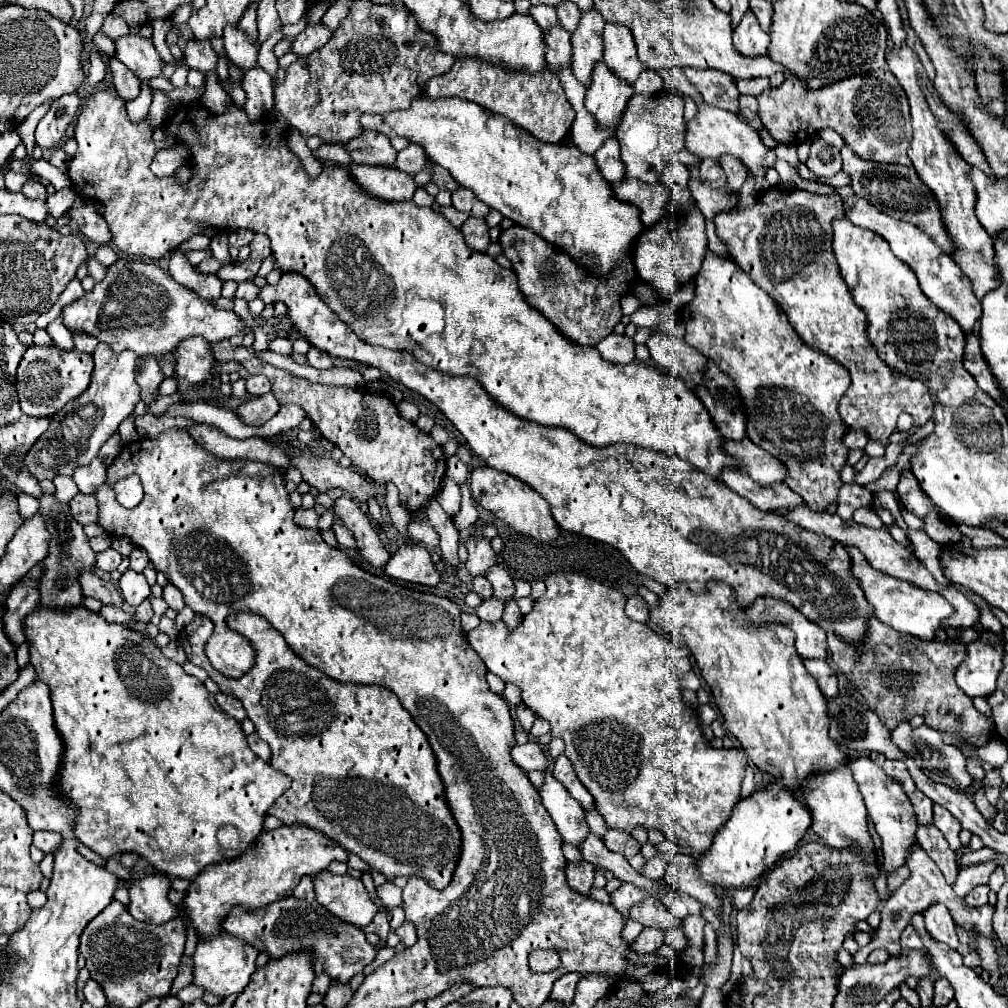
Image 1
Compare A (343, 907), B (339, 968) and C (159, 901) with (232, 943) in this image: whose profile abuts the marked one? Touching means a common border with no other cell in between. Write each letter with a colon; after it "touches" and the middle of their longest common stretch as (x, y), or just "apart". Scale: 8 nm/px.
A: apart
B: touches (241, 940)
C: apart

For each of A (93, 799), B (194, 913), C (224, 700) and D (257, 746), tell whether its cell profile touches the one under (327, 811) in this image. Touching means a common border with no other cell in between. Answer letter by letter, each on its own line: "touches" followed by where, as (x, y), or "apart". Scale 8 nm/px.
A: touches (286, 790)
B: touches (320, 833)
C: touches (238, 699)
D: touches (266, 743)

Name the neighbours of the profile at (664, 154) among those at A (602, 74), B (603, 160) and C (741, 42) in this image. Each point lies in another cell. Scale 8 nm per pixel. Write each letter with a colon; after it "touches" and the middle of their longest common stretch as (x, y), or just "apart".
A: touches (624, 110)
B: touches (620, 155)
C: apart

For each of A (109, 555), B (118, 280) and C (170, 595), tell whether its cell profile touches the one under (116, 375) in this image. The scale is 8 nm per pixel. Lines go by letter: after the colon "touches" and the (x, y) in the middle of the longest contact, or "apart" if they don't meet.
A: apart
B: touches (120, 351)
C: apart

